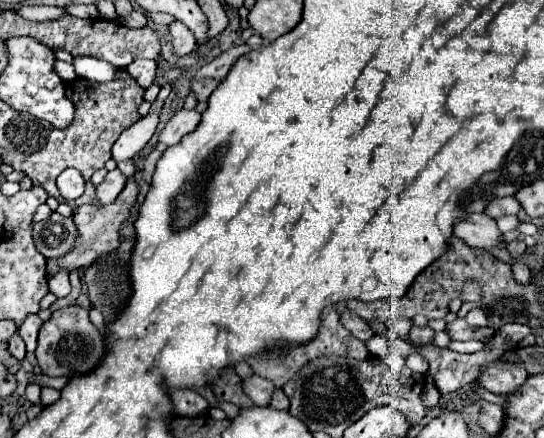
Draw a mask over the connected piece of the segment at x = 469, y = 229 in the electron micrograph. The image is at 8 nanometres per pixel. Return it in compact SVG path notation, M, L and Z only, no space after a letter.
M474 214L454 226L454 236L458 236L462 242L466 242L470 248L478 250L492 250L502 242L502 232L496 226L496 220L486 214Z

